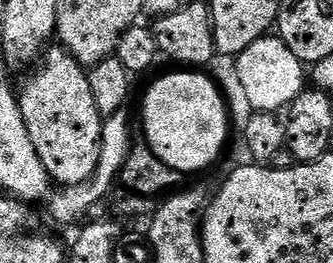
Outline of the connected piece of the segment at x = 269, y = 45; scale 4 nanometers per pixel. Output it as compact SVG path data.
M277 37L258 39L244 53L236 57L238 63L238 83L242 86L242 95L246 103L255 112L281 112L289 108L296 96L307 86L308 71L302 62Z

